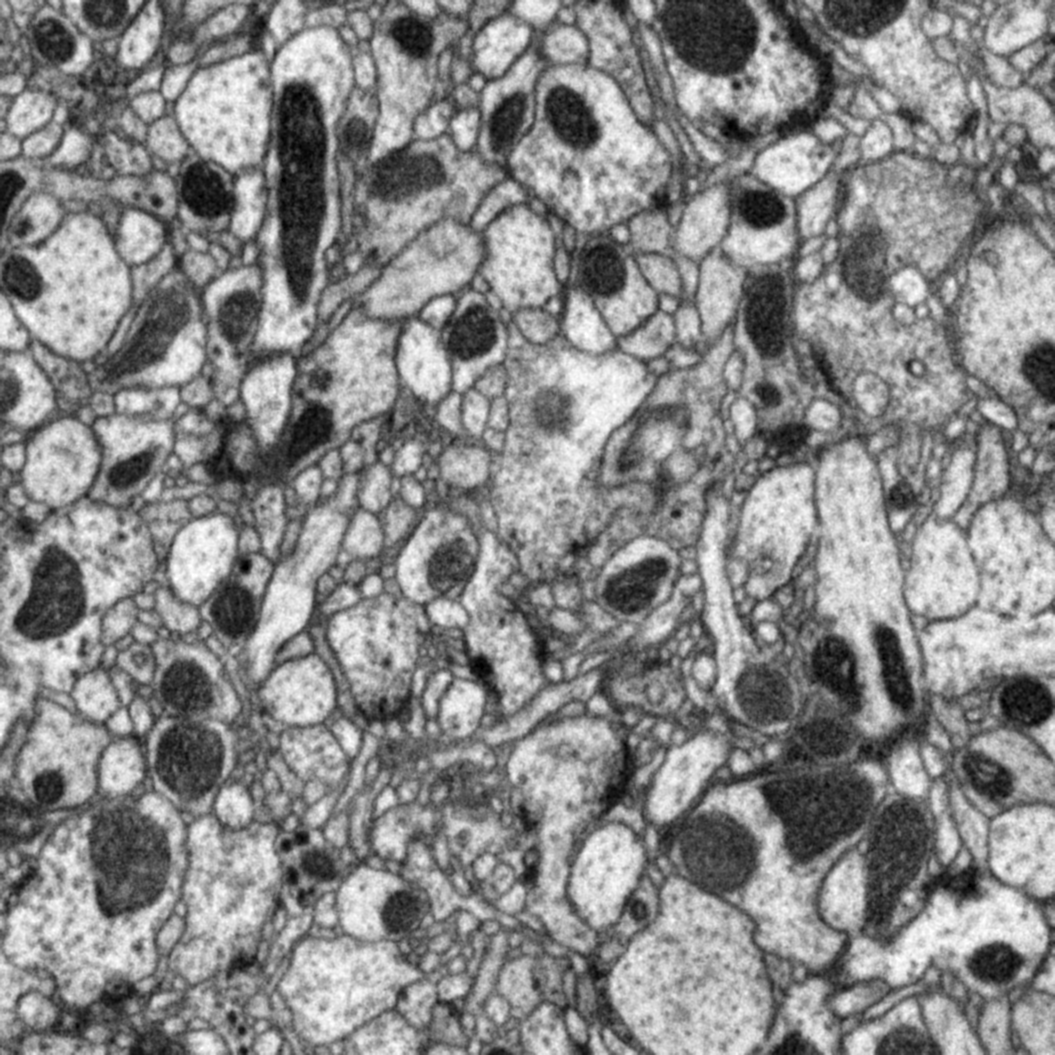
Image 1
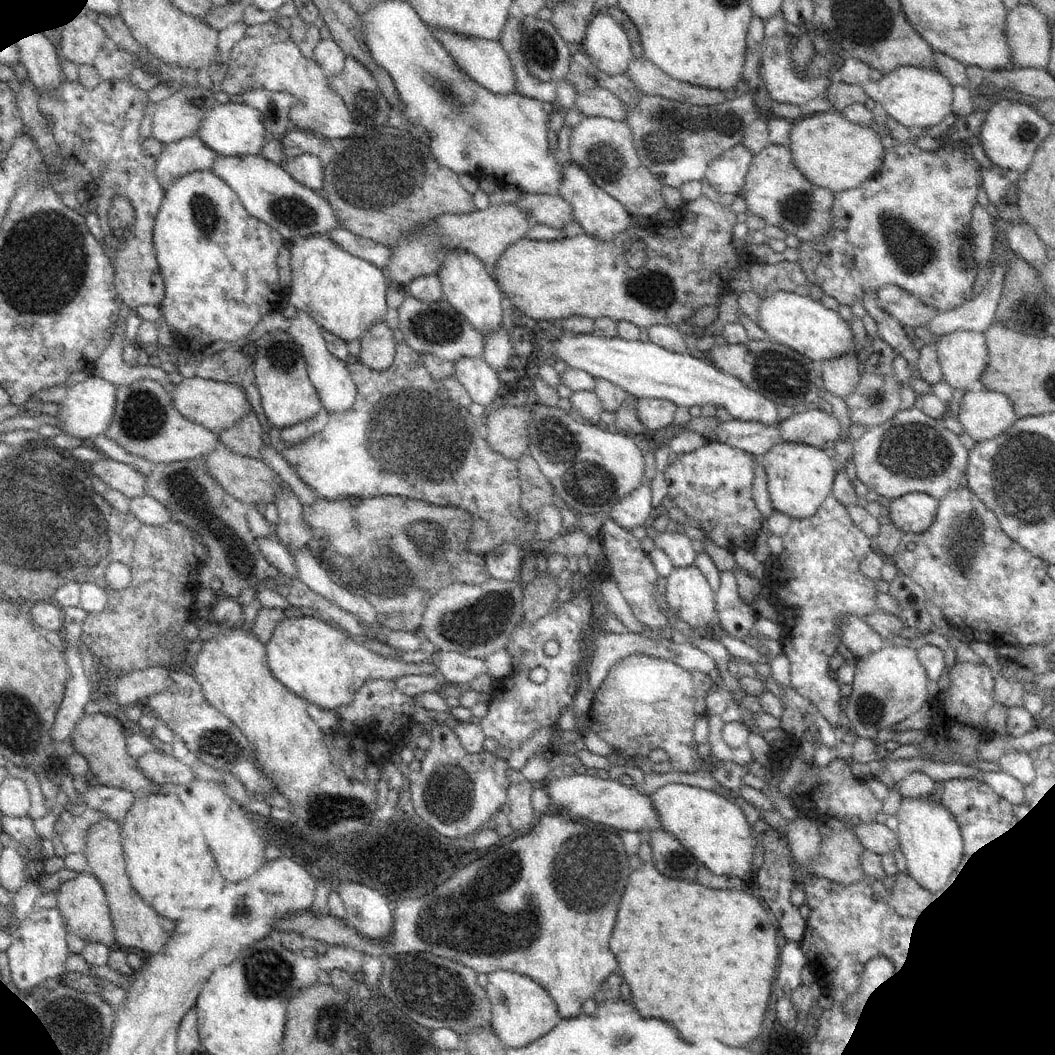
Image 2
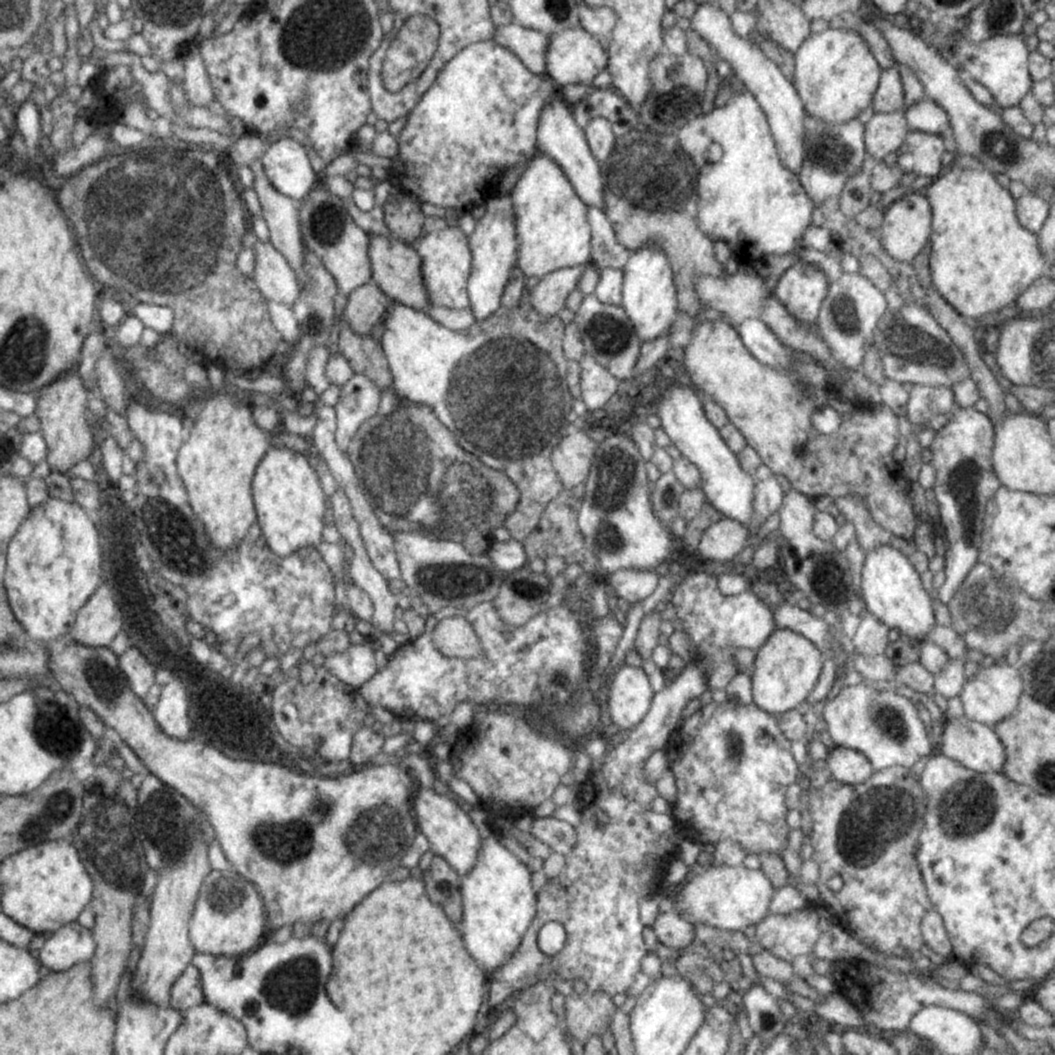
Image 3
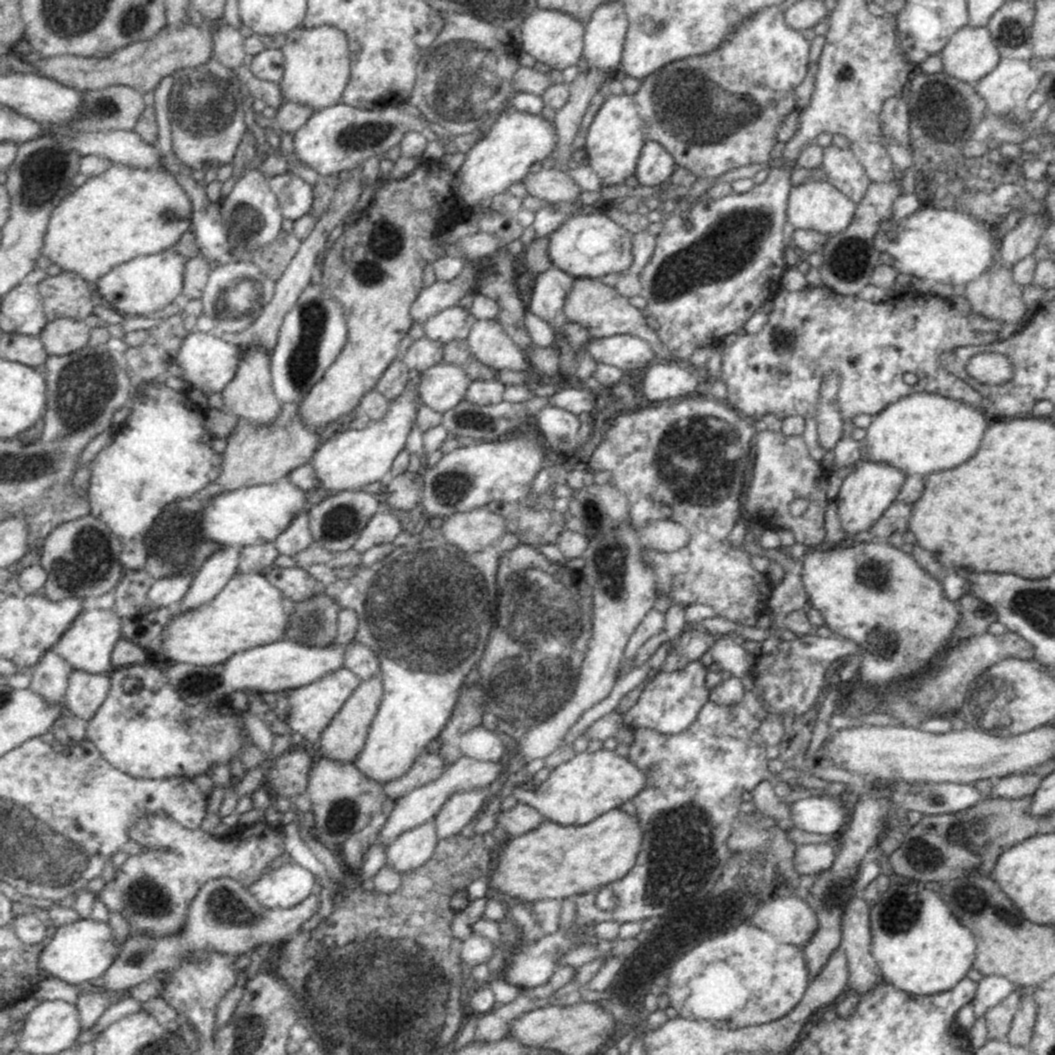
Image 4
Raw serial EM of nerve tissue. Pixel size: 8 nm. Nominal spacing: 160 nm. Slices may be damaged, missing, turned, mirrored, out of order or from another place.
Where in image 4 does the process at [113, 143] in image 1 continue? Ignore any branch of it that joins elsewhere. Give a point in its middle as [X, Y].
[64, 296]

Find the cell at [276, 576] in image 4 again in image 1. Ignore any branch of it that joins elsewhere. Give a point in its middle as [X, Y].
[537, 326]

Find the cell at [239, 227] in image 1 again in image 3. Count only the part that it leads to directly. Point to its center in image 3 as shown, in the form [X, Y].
[772, 90]

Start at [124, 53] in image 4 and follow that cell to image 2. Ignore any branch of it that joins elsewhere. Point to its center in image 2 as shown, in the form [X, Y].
[862, 18]

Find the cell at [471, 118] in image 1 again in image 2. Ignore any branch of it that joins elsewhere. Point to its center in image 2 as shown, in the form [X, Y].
[306, 169]

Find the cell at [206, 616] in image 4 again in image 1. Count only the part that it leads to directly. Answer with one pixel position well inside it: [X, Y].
[519, 253]

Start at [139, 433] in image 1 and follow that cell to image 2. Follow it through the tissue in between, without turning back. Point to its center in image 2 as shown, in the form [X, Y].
[773, 190]

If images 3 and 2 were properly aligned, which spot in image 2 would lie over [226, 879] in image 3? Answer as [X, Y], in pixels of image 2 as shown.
[498, 986]

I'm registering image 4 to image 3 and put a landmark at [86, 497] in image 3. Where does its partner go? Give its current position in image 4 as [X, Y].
[663, 970]

